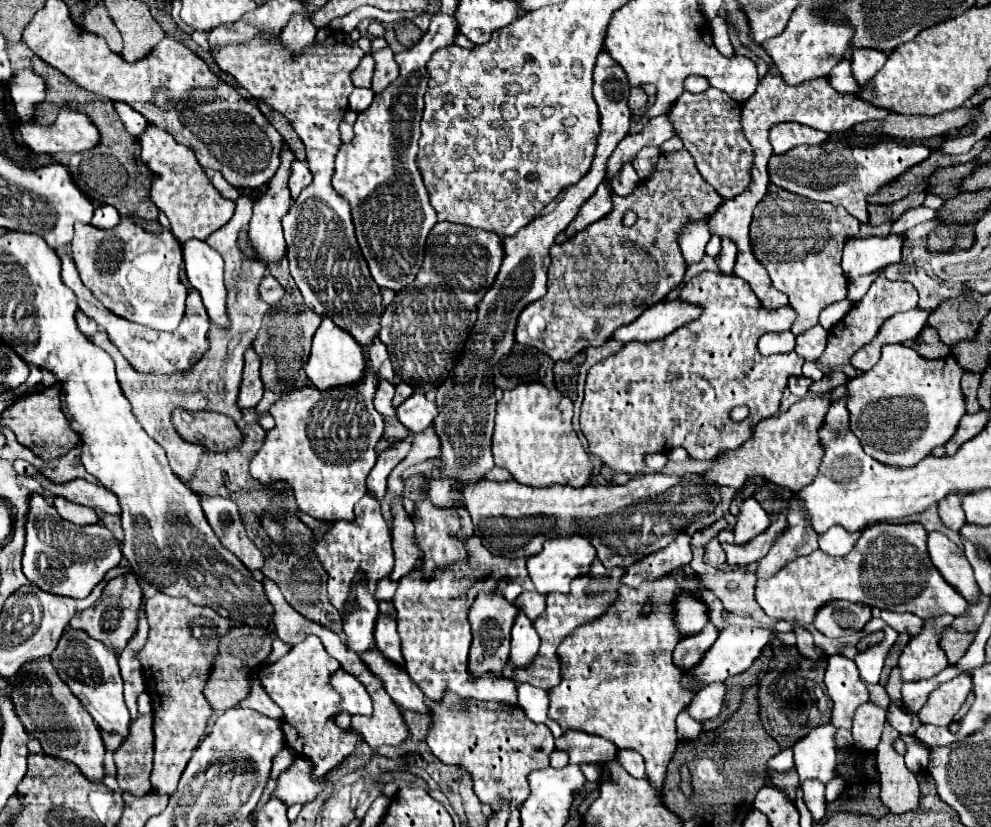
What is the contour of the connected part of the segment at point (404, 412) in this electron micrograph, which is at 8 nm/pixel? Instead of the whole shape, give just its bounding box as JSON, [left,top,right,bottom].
[397,392,437,434]

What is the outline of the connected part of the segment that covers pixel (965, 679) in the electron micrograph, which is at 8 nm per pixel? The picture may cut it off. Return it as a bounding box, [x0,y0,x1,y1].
[917,674,971,726]

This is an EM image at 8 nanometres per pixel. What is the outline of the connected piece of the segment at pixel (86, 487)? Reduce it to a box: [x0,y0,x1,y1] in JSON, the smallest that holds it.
[13,460,121,514]

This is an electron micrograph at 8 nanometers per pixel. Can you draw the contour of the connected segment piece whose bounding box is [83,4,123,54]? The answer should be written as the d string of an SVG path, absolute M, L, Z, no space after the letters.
M97 4L87 16L85 16L85 26L87 32L93 32L101 38L105 38L105 42L109 44L111 50L115 50L115 54L121 54L123 42L121 42L121 34L115 28L115 22L111 20L107 8L103 4Z

